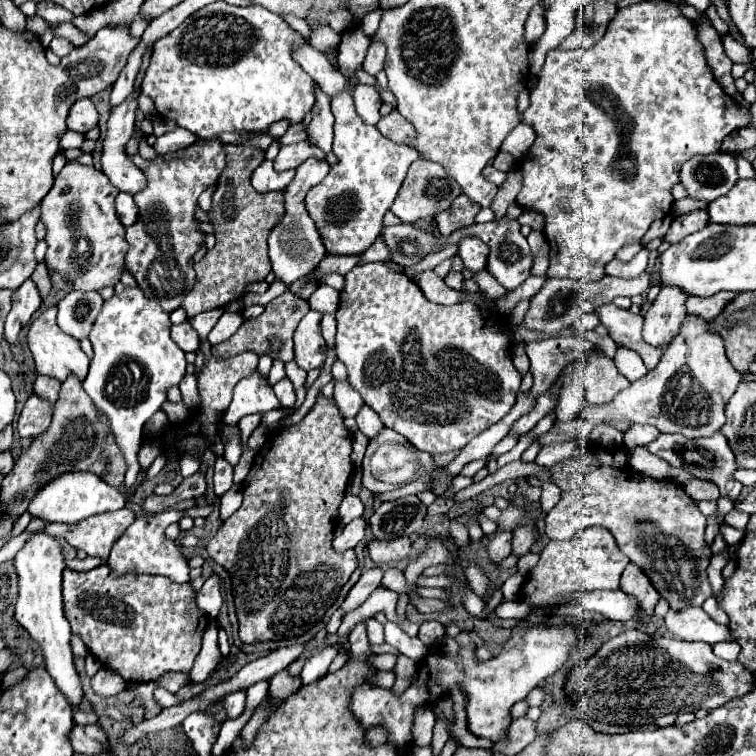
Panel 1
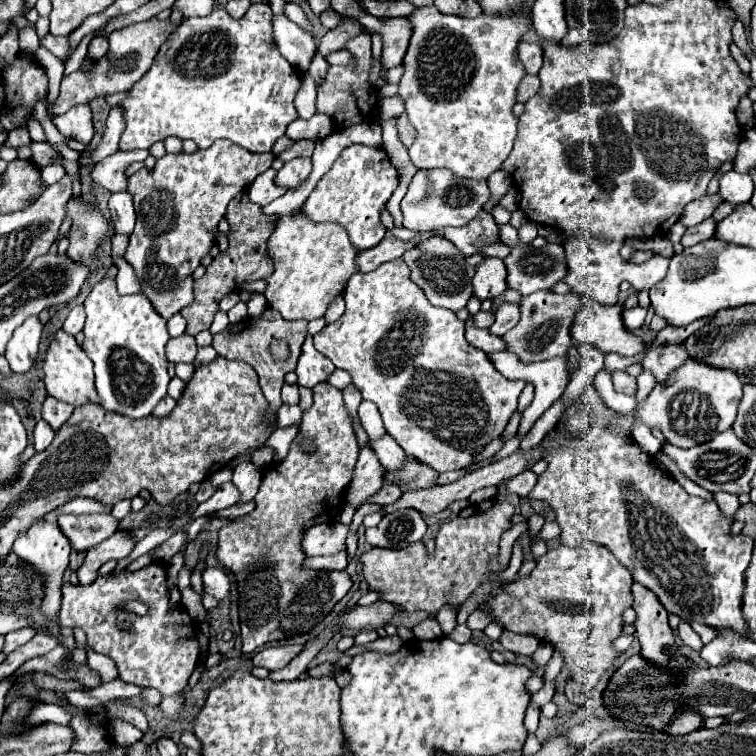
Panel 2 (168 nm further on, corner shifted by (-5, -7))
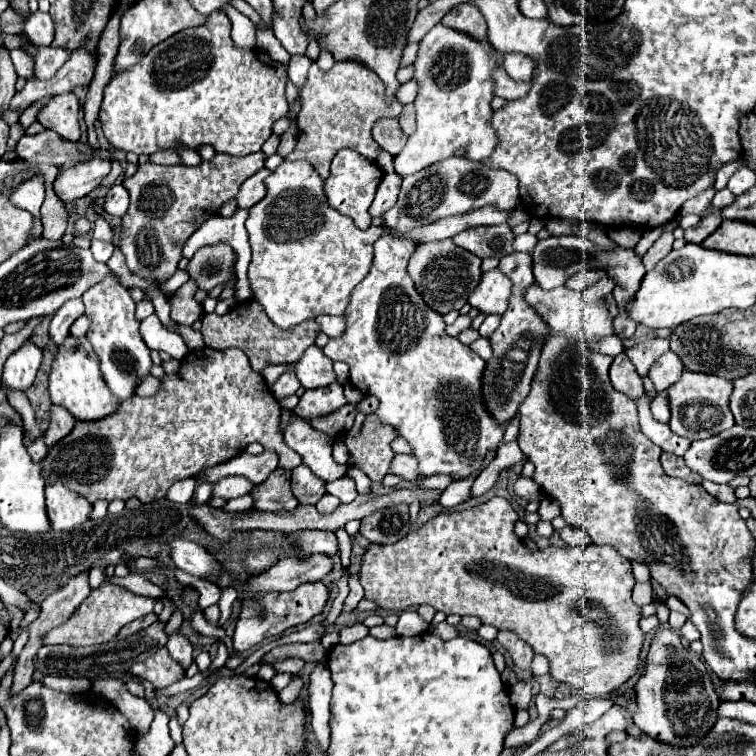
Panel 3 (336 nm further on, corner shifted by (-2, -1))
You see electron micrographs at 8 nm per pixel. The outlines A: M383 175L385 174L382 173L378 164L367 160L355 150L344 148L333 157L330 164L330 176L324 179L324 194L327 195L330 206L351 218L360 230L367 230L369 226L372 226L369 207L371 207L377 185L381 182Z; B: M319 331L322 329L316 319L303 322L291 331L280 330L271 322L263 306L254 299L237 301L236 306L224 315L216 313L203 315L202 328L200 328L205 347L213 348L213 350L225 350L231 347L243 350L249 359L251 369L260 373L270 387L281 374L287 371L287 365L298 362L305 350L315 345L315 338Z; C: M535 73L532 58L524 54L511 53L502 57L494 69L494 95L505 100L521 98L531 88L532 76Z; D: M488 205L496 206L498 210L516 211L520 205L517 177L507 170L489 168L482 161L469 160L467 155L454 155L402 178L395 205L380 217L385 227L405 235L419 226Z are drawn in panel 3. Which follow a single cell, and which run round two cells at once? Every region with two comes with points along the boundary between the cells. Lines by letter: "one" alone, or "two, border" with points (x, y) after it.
A: one
B: two, border (286, 365), (269, 364), (259, 372)
C: two, border (501, 62), (503, 69), (515, 81), (529, 82)
D: one

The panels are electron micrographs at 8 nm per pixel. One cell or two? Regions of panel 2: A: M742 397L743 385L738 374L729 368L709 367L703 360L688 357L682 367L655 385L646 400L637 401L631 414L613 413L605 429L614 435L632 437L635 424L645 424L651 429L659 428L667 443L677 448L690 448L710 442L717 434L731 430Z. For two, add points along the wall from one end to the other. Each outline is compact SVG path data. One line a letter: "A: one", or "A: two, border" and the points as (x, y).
A: one

